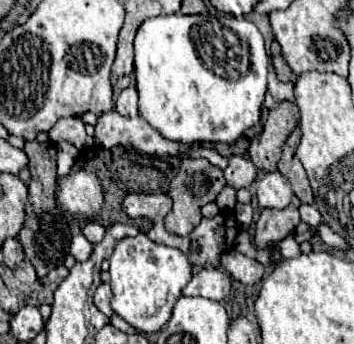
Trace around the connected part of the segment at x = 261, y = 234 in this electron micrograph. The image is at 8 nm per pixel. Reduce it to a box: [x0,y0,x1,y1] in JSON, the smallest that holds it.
[255,204,299,248]

